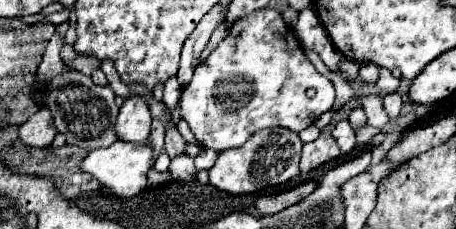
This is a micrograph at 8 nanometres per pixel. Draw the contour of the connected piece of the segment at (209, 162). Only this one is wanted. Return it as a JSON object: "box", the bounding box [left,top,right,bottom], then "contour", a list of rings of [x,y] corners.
{"box":[196,148,218,170],"contour":[[[202,148],[200,154],[196,156],[196,170],[210,170],[214,166],[216,158],[218,158],[218,152],[216,150]]]}

